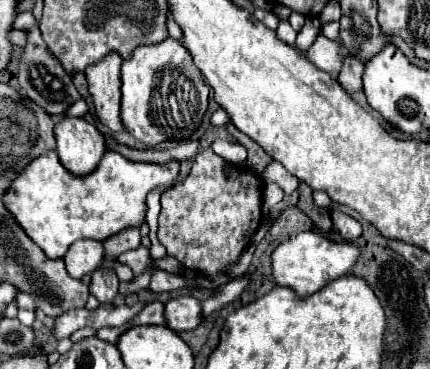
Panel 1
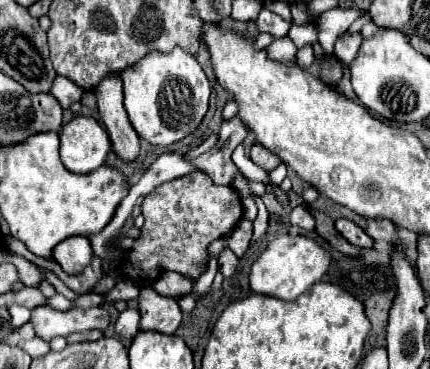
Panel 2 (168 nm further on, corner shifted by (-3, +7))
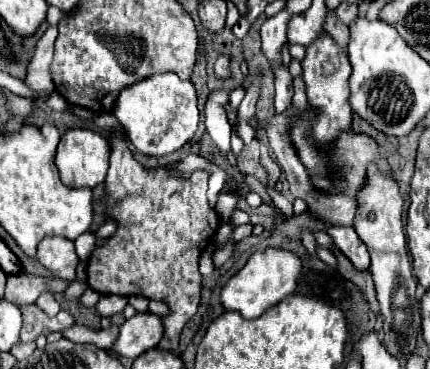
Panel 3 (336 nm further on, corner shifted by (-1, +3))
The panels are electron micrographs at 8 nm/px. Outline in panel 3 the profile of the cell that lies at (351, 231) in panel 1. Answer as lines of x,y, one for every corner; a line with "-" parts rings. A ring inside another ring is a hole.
331,226
327,230
327,234
333,238
333,244
355,264
355,268
359,270
367,270
369,268
369,252
367,246
359,240
357,232
353,228
347,226

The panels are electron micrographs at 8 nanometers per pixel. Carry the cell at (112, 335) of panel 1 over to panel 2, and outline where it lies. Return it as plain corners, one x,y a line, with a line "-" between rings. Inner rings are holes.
127,308
125,312
121,312
119,318
117,318
117,322
115,322
115,332
117,332
117,336
119,336
121,340
131,340
131,338
139,332
137,320
139,320
137,310
129,310
129,308

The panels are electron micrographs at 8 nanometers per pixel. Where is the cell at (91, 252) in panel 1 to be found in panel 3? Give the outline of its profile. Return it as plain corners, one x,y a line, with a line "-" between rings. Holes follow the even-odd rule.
53,236
45,238
37,248
37,260
57,278
75,280
75,270
79,264
79,256
75,252
73,240

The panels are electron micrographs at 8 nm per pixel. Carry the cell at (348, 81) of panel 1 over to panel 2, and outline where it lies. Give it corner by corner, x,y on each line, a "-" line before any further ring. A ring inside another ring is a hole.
345,32
337,38
335,42
335,56
345,64
349,66
353,62
353,58
357,56
357,50
361,46
361,34
351,34
351,32

